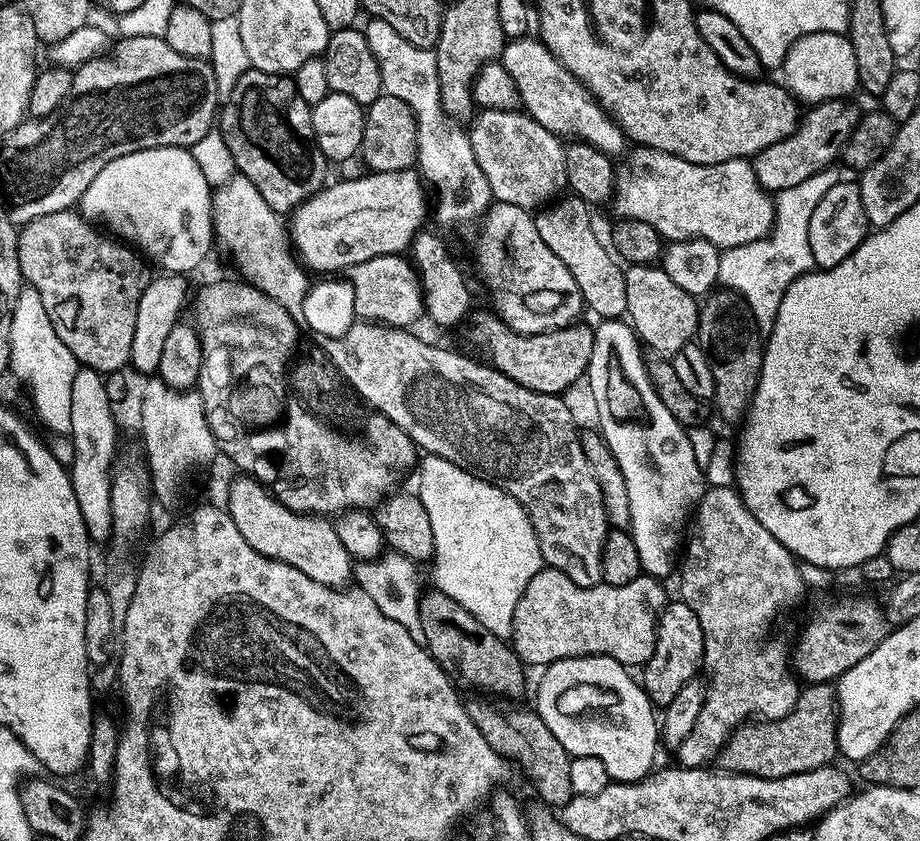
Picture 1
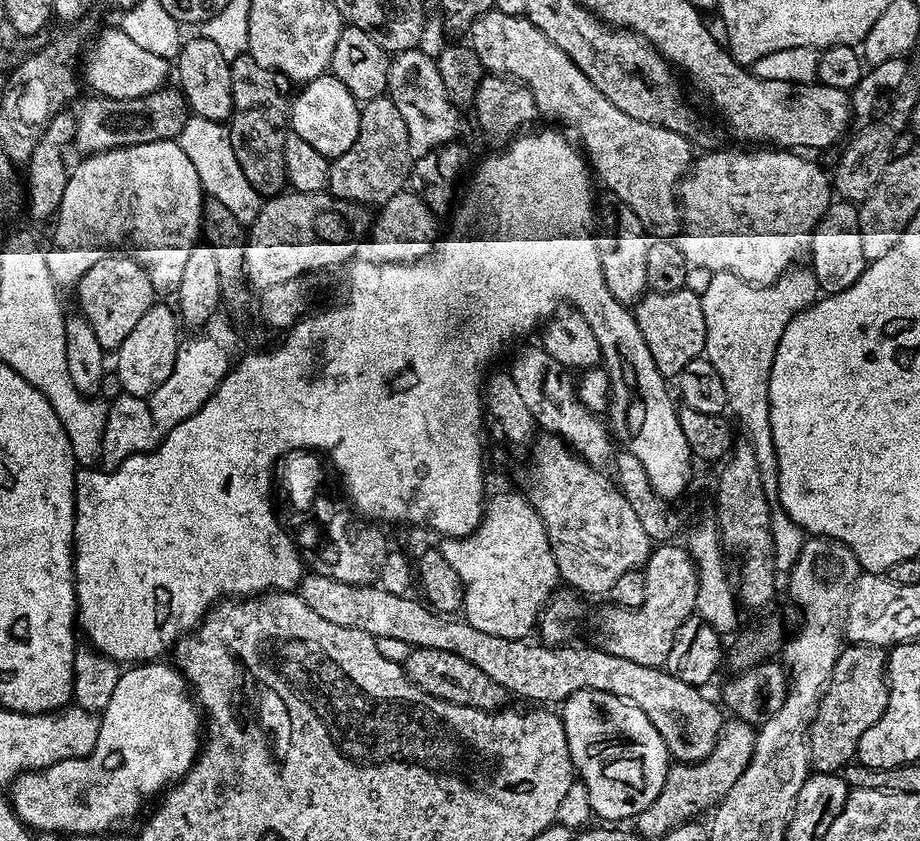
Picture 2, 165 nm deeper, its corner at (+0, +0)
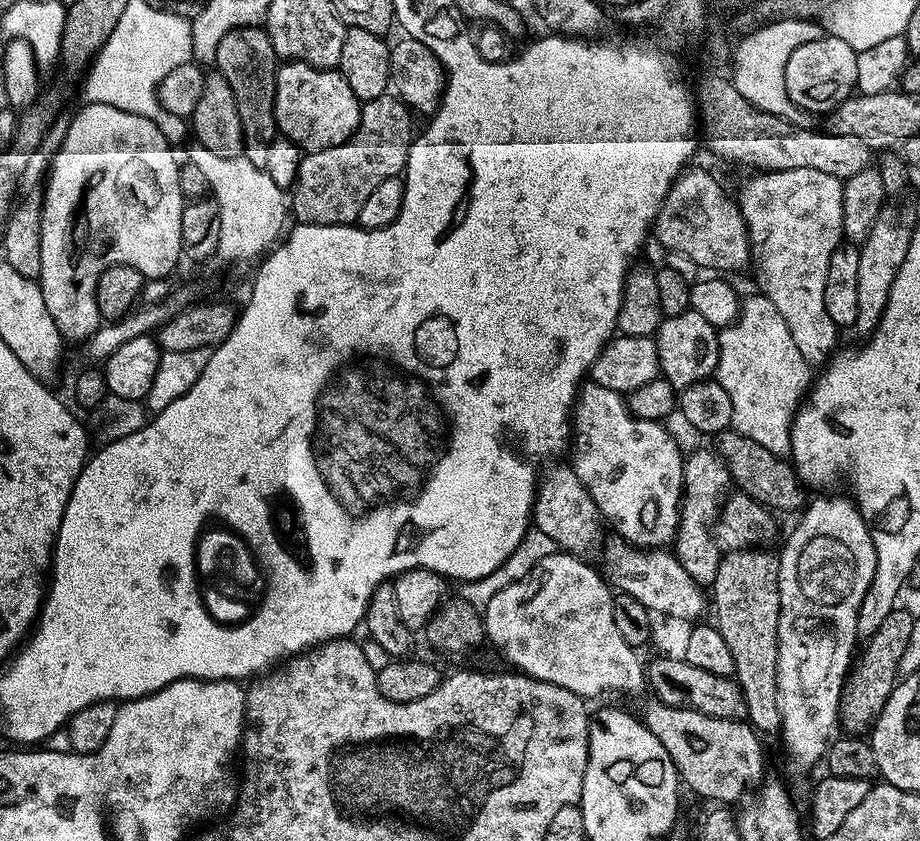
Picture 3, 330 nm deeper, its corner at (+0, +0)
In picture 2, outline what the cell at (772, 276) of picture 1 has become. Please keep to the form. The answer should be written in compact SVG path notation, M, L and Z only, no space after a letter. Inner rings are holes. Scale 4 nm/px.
M811 267L799 268L782 273L773 284L747 284L729 272L713 272L710 286L706 286L700 296L702 314L706 314L704 356L722 378L728 399L727 411L734 420L736 415L735 423L744 427L743 435L750 446L754 446L754 458L758 462L758 474L762 477L766 506L770 506L770 538L774 542L776 571L780 574L792 571L792 564L804 545L806 533L780 505L778 454L774 450L774 434L770 426L768 383L782 330L786 330L786 326L799 312L815 304L822 296L818 278L812 273Z

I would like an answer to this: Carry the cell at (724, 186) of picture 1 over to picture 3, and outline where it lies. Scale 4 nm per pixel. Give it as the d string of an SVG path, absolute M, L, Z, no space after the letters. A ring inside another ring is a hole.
M822 170L761 171L738 195L740 212L752 243L759 291L786 318L802 358L809 366L827 365L837 351L838 329L826 314L826 270L830 254L842 243L844 185Z

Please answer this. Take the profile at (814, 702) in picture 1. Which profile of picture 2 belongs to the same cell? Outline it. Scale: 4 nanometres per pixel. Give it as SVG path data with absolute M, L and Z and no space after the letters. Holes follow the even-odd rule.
M849 643L836 659L832 678L820 693L820 704L810 736L810 760L815 771L839 773L853 763L858 742L888 705L888 658L885 649L873 644Z

